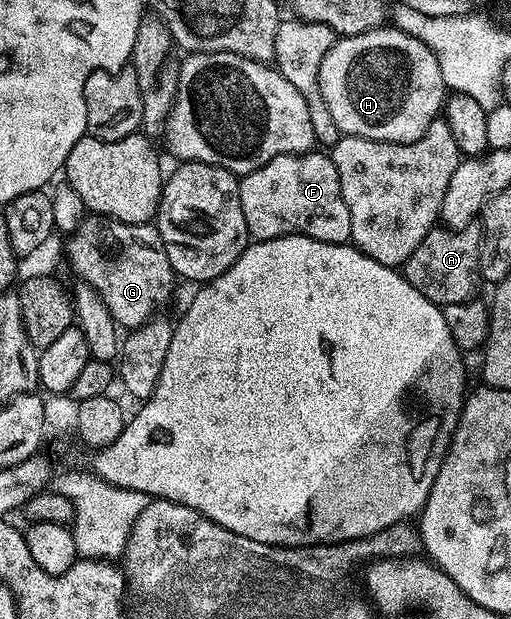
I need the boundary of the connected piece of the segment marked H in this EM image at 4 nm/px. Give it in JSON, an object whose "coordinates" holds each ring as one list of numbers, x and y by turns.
{"coordinates":[[392,25,338,38,319,65,319,89,342,135,358,135,384,143,419,141,419,137,427,133,427,125,442,114,447,98,443,73,440,72,435,53,422,41,398,31]]}

